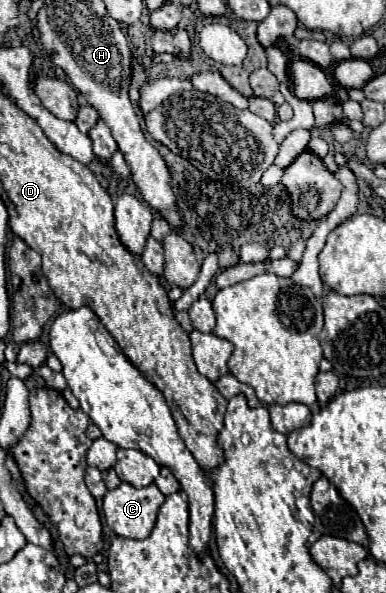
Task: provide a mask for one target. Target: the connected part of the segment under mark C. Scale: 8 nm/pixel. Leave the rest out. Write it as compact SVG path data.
M121 482L117 488L107 490L103 496L103 514L107 526L125 538L147 538L155 526L157 510L165 496L155 484L145 488L135 488Z

